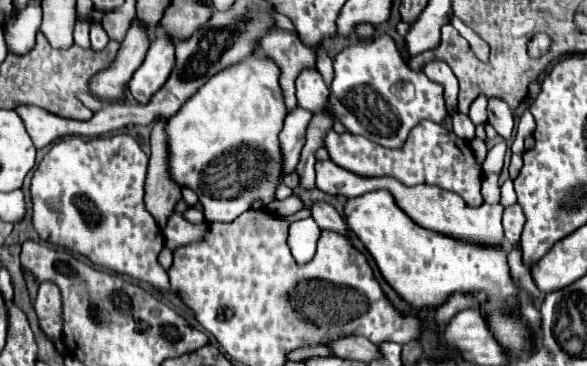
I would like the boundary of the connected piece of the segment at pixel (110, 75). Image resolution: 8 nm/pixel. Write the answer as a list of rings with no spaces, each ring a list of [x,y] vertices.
[[[139,18],[131,22],[131,28],[121,44],[121,50],[105,72],[99,72],[91,80],[91,92],[101,100],[117,100],[125,96],[127,82],[131,80],[133,72],[143,64],[145,54],[149,50],[151,38],[147,34],[147,24]]]

